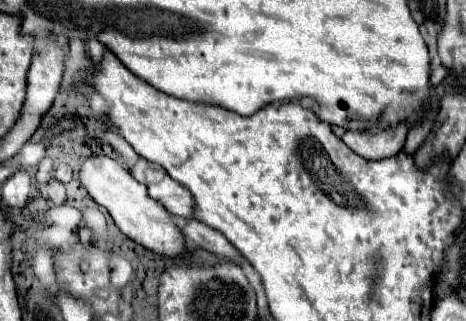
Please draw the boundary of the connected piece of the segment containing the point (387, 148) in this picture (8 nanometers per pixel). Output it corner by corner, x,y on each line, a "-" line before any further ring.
399,124
397,128
387,128
383,132
345,132
341,140
365,160
383,160
395,156
395,152
403,148
405,136
407,124

